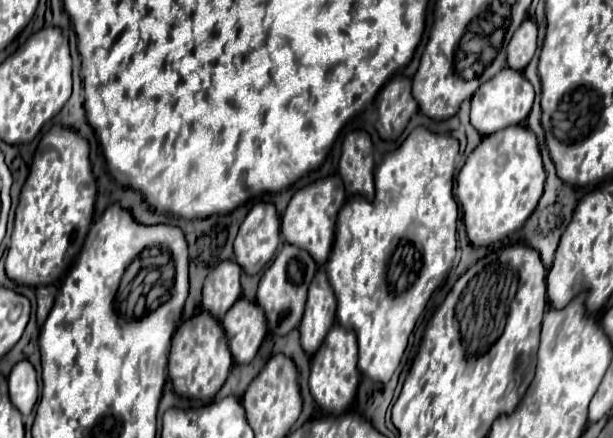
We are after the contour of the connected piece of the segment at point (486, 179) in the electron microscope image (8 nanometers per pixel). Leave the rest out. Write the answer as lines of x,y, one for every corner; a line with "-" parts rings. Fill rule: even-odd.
513,125
491,137
483,137
457,177
457,197
463,207
469,243
475,247
489,247
521,229
539,203
543,183
545,169
531,129

